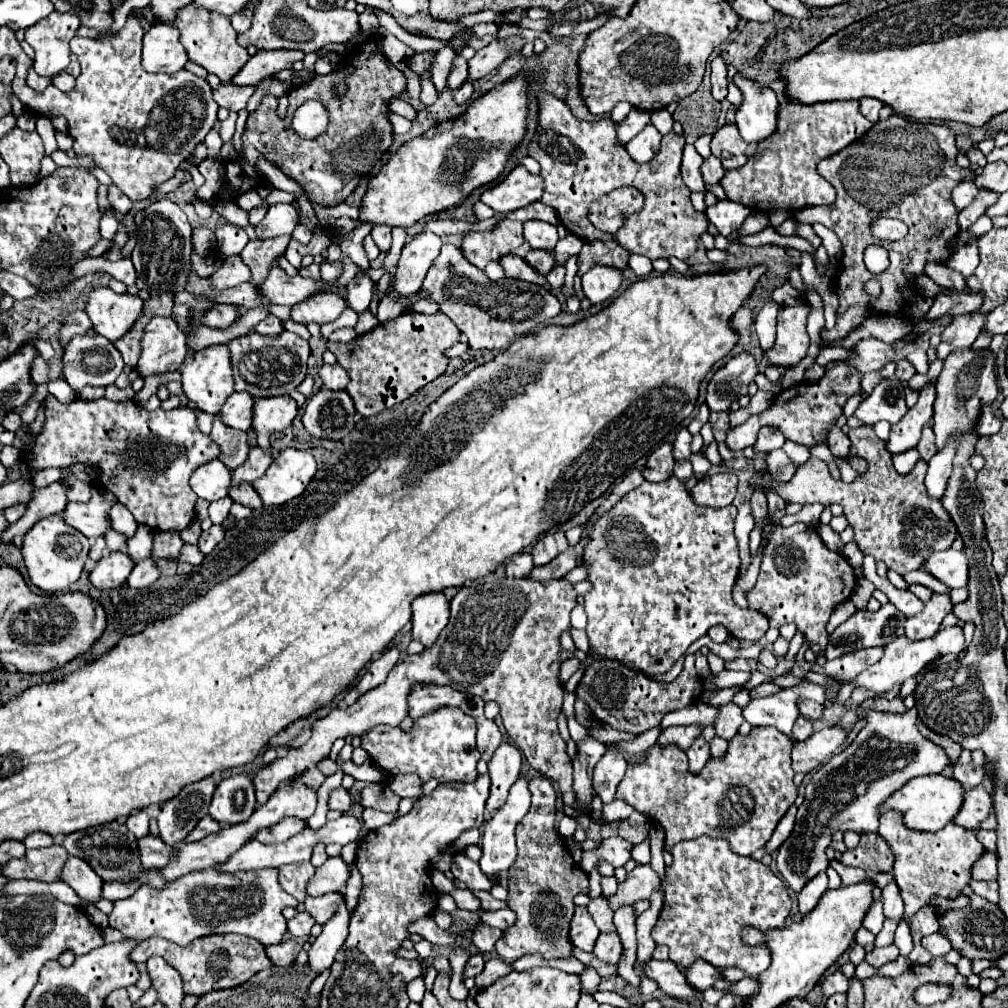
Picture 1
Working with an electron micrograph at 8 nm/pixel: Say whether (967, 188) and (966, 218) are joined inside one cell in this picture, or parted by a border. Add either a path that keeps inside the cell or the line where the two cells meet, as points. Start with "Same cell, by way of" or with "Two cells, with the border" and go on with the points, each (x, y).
Two cells, with the border (959, 211), (964, 210), (973, 202), (976, 195), (978, 195), (978, 189)

